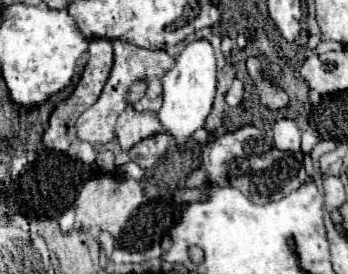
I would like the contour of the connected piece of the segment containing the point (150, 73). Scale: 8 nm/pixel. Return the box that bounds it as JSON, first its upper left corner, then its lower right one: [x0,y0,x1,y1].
[76,40,174,144]

